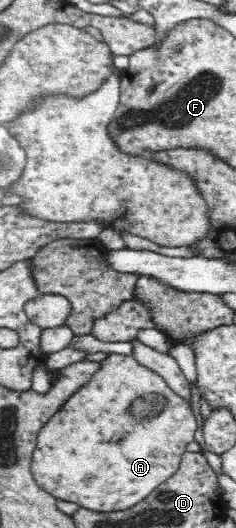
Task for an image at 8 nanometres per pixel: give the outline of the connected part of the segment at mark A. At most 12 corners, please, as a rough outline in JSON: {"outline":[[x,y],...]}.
{"outline":[[111,353],[37,435],[57,501],[127,510],[171,478],[187,399]]}

